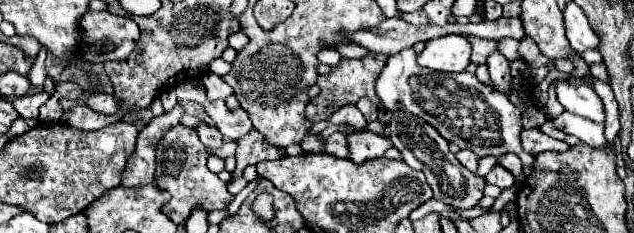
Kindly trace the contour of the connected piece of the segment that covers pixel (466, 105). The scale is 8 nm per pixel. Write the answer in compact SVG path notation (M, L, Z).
M405 48L399 54L389 56L379 78L375 80L379 102L389 112L407 112L423 118L437 128L451 144L469 148L477 156L503 156L513 152L519 156L526 177L534 173L535 157L523 152L519 132L523 130L523 112L511 104L511 100L491 86L481 84L475 74L437 74L417 66L417 54L413 48Z

